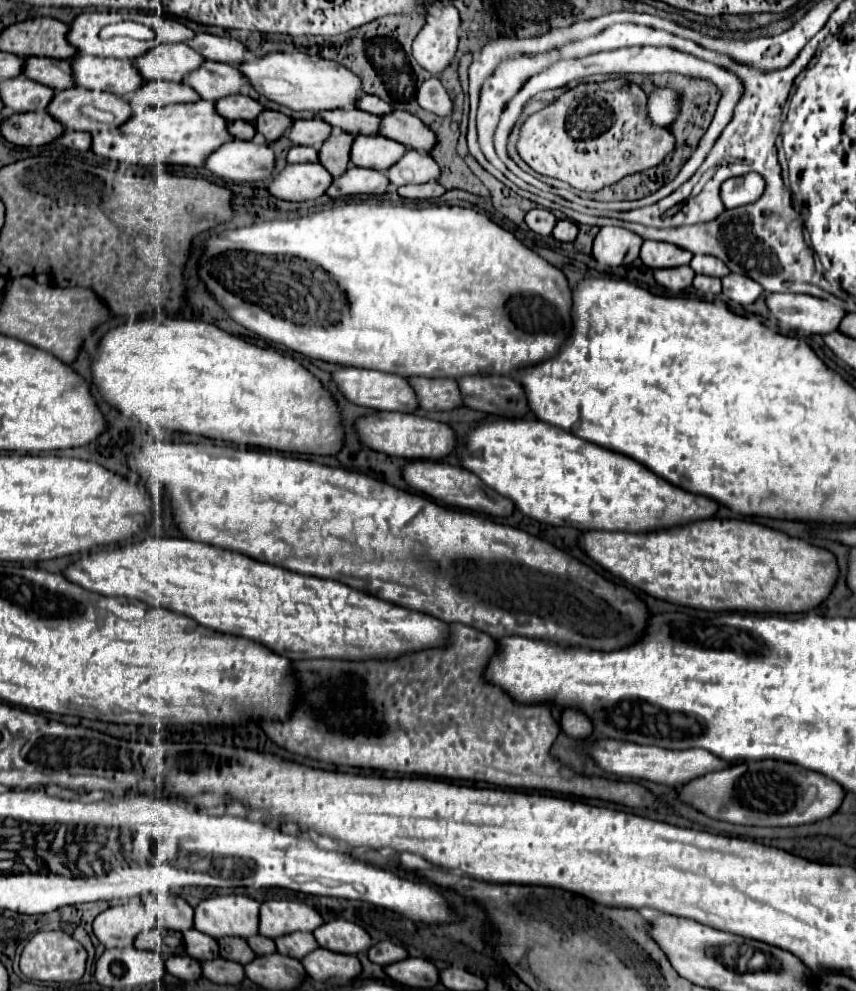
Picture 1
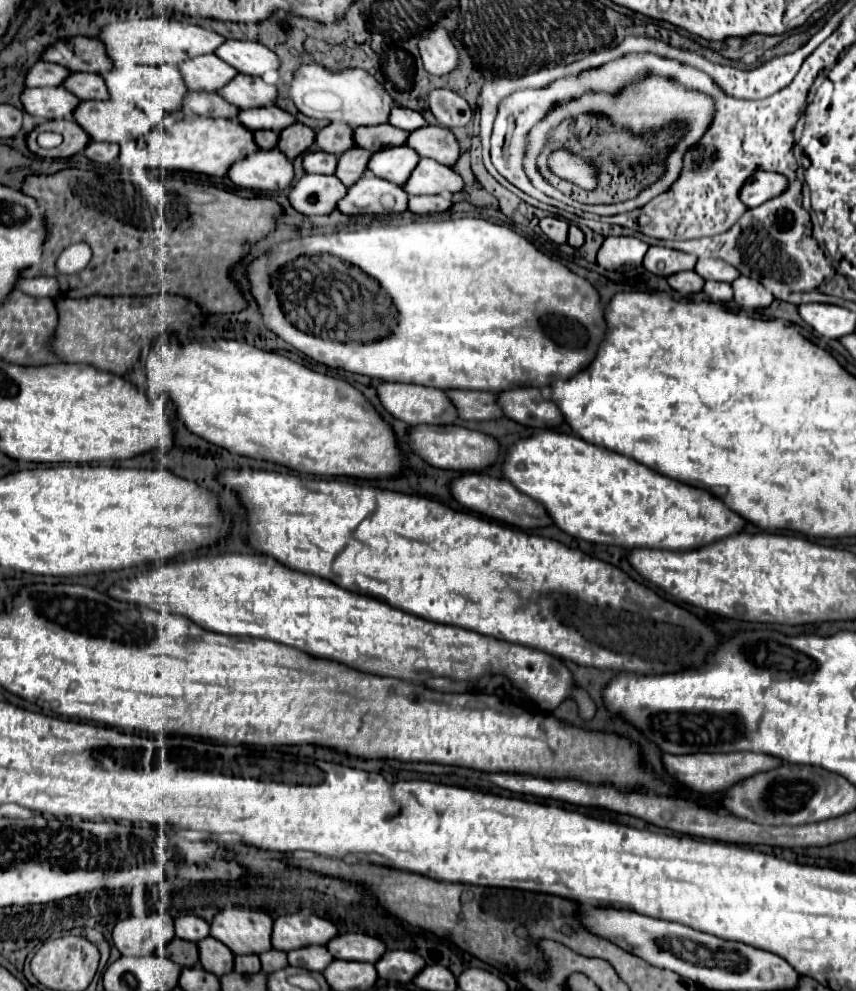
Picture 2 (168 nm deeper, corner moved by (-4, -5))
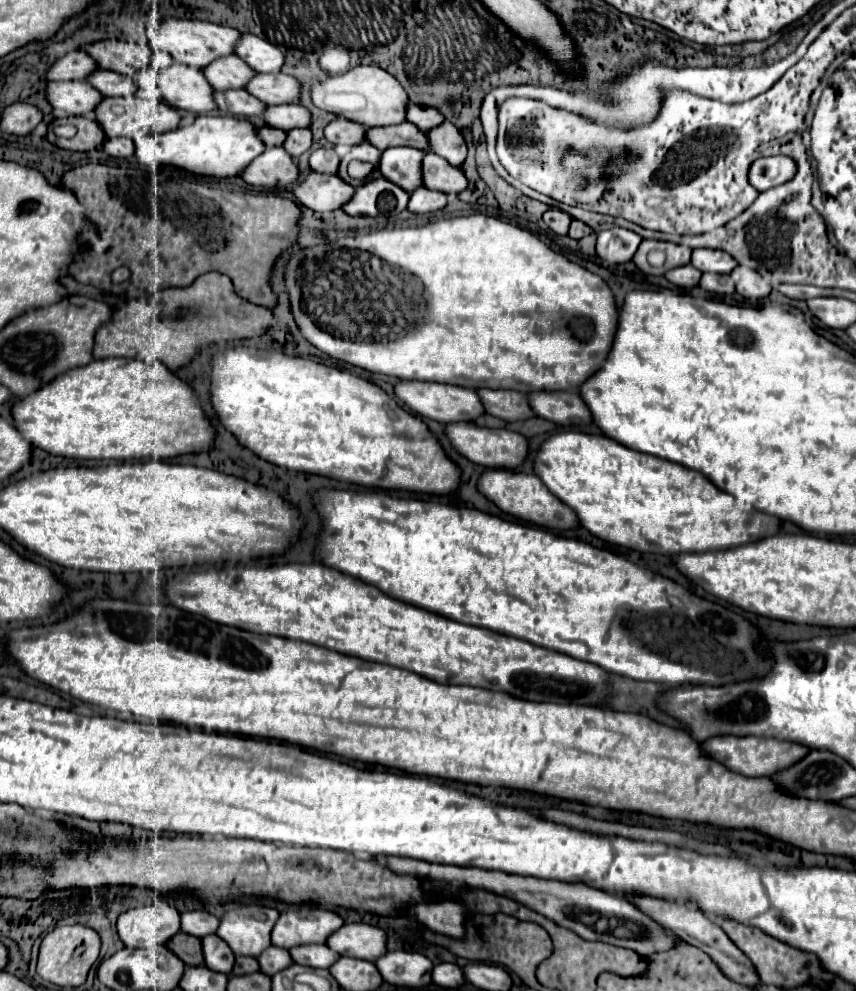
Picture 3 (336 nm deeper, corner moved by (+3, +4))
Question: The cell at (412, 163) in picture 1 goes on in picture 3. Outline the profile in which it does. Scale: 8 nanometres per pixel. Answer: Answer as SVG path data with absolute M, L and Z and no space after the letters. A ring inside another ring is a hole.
M432 152L424 156L422 172L424 186L430 190L440 190L444 194L460 194L468 188L468 178L464 176L464 172Z

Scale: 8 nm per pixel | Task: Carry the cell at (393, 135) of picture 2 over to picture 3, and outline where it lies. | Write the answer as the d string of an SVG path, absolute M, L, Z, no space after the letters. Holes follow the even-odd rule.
M412 122L384 126L384 128L368 128L366 140L378 150L394 146L410 146L424 152L428 150L428 136L424 136L424 132L420 132Z

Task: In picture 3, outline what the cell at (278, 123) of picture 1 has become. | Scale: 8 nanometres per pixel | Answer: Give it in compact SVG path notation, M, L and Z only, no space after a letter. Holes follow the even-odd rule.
M310 128L290 130L288 132L288 138L284 142L284 150L290 156L294 156L294 158L302 156L306 150L310 150L310 146L312 146L312 132L310 132Z

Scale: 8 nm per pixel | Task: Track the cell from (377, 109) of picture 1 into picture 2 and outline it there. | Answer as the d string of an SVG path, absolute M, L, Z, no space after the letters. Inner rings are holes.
M393 107L389 113L389 123L403 131L413 131L413 129L427 125L427 121L421 117L421 113L407 109L407 107Z

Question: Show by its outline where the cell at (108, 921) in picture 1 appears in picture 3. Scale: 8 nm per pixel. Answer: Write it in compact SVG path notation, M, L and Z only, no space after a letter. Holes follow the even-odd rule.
M154 902L150 906L132 908L118 918L118 934L128 948L142 948L148 944L166 944L180 932L180 912L168 902Z

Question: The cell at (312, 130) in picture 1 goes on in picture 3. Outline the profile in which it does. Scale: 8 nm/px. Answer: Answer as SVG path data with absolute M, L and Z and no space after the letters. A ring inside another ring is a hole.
M336 118L332 120L326 130L324 130L326 138L334 144L344 144L344 146L356 146L360 142L364 142L366 136L366 128L362 124L356 124L348 118Z

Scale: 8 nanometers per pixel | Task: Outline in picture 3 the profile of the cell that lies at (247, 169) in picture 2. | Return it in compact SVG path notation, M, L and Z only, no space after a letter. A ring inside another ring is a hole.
M282 146L266 148L264 154L254 158L248 168L240 174L244 182L252 186L264 188L278 188L296 182L298 178L298 164Z

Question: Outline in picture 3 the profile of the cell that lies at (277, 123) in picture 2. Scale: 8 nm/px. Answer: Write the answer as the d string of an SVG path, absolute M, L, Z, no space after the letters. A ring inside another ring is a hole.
M282 104L270 106L264 112L264 122L272 128L292 130L292 128L308 128L310 126L310 112L300 104Z

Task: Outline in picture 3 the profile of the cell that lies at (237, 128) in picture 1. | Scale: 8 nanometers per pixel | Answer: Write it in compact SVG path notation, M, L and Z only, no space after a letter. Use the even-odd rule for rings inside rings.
M272 126L258 128L258 134L260 134L260 138L264 140L266 146L282 146L284 140L286 140L286 132L280 130L280 128L272 128Z

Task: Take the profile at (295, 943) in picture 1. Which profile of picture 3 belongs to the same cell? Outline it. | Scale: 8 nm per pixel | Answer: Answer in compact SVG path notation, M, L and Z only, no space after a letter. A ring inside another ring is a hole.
M326 944L296 946L290 950L290 956L294 958L296 964L310 966L310 968L330 968L340 958L340 954L332 952Z

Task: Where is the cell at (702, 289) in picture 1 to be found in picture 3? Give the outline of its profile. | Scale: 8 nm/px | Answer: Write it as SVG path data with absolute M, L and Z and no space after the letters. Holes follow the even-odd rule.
M702 274L700 286L714 294L732 294L734 292L734 284L728 274Z

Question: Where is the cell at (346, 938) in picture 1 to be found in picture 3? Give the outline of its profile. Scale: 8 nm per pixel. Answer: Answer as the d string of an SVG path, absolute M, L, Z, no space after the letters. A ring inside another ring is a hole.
M344 924L326 944L340 956L376 962L386 952L386 932L370 924Z

